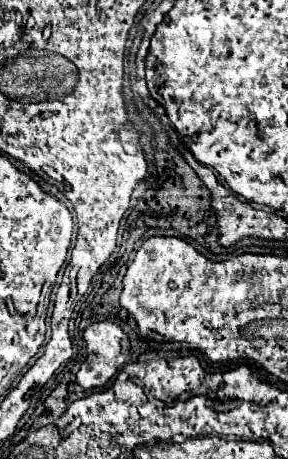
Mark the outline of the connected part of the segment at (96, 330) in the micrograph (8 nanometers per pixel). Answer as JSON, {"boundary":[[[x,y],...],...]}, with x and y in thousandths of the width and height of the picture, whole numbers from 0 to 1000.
{"boundary":[[[347,699],[292,721],[306,778],[264,830],[292,847],[361,843],[451,778],[451,739],[410,704]]]}

